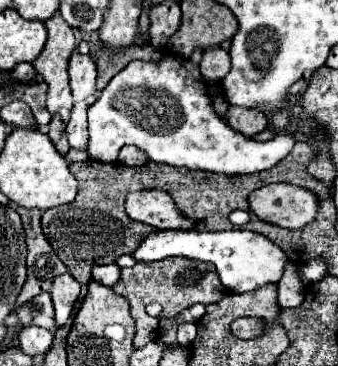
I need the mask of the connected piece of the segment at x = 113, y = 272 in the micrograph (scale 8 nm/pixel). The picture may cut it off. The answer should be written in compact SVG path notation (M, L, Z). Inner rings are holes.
M116 264L94 266L92 278L94 278L94 282L98 282L98 284L102 284L102 286L112 288L112 286L118 282L118 278L120 278L120 268L118 268Z

